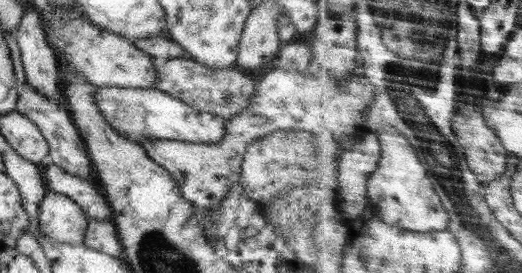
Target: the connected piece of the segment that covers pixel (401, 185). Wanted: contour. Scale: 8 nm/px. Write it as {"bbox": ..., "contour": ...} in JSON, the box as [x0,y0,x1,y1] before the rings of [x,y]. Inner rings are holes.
{"bbox":[368,126,452,231],"contour":[[[392,126],[382,128],[377,133],[384,153],[379,169],[372,174],[368,198],[379,209],[382,220],[412,231],[447,231],[452,217],[429,176],[428,168],[421,162],[416,148],[400,130]]]}

